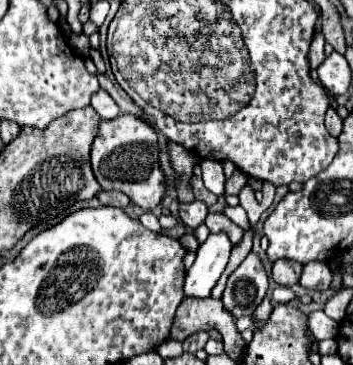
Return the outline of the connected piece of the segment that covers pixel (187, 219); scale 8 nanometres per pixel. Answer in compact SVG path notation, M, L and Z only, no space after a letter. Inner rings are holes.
M195 200L189 204L179 204L179 218L189 228L197 228L201 222L205 222L205 216L207 216L207 206L203 202Z

